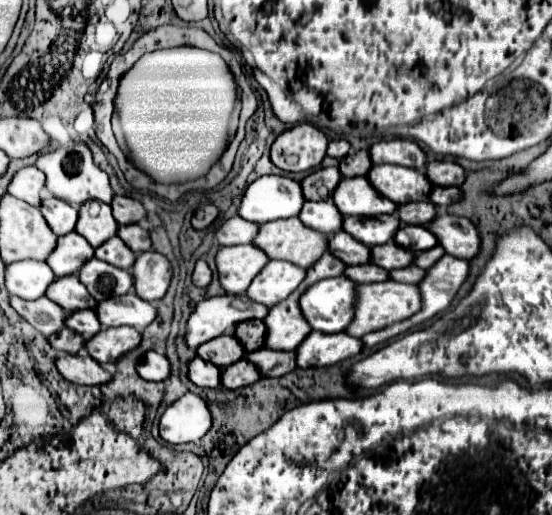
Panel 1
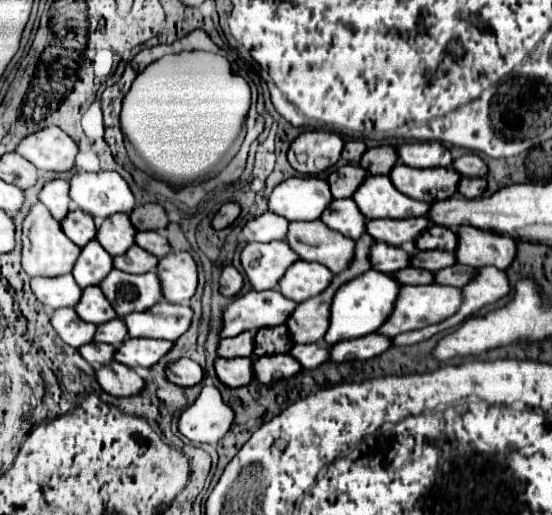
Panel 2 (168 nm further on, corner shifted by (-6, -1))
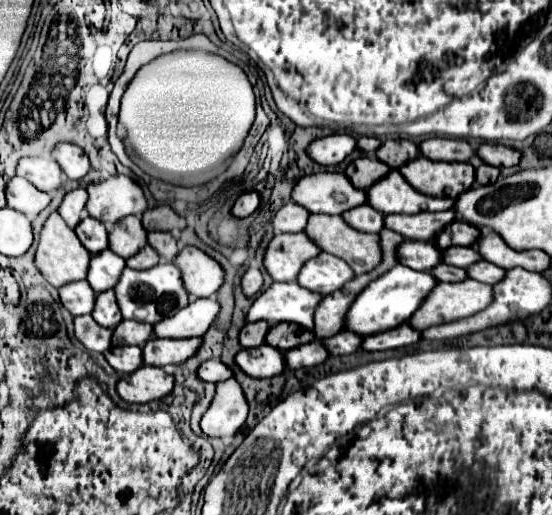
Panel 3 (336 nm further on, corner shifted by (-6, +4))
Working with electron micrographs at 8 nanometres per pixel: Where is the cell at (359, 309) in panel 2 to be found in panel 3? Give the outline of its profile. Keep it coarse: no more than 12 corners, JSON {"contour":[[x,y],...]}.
{"contour":[[402,264],[358,294],[346,330],[408,322],[438,282]]}

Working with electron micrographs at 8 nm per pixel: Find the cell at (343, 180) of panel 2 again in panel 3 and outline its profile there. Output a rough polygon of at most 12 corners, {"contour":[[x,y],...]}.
{"contour":[[358,158],[346,170],[350,182],[362,190],[390,172],[388,164]]}

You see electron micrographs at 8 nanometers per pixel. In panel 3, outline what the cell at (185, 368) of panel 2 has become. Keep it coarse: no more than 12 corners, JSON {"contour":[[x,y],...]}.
{"contour":[[208,360],[198,368],[206,382],[232,378],[230,366],[220,360]]}

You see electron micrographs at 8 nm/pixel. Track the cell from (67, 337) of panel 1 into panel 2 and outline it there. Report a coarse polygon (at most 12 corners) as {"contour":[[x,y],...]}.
{"contour":[[108,343],[78,349],[94,367],[112,361],[116,347]]}

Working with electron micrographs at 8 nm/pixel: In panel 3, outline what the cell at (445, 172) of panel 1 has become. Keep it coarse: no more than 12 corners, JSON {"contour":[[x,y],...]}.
{"contour":[[482,144],[478,158],[492,166],[518,166],[520,152]]}

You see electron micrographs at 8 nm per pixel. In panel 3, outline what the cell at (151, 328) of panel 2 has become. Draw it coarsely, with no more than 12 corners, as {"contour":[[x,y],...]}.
{"contour":[[198,298],[154,324],[158,338],[204,336],[220,314],[216,298]]}

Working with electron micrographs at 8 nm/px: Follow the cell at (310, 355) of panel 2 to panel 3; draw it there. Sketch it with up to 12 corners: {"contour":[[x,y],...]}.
{"contour":[[342,330],[324,340],[330,354],[352,354],[364,336]]}

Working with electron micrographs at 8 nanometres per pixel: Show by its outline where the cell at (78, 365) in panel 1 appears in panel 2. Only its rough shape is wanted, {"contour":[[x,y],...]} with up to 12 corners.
{"contour":[[116,361],[94,369],[106,393],[136,395],[144,379]]}

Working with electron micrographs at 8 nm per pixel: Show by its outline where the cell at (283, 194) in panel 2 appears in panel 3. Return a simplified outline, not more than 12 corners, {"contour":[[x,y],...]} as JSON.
{"contour":[[342,172],[298,180],[292,202],[342,214],[368,202]]}

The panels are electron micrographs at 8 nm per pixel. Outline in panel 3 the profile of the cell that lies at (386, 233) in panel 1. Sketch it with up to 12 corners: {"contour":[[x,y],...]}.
{"contour":[[456,210],[390,214],[386,228],[408,240],[432,240]]}

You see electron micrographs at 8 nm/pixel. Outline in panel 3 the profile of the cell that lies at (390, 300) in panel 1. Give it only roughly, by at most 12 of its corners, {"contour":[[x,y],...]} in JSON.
{"contour":[[440,282],[408,324],[424,330],[482,312],[492,286]]}

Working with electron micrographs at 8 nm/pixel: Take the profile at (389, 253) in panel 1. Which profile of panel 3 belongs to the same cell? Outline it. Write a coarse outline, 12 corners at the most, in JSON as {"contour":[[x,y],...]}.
{"contour":[[472,246],[444,250],[442,262],[468,268],[480,262],[480,252]]}

